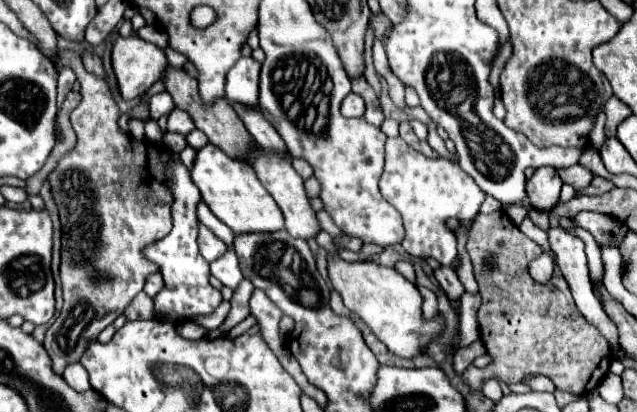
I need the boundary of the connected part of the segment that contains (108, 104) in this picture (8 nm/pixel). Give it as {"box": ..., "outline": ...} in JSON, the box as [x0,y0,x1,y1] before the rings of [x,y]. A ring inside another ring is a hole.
{"box":[44,48,172,374],"outline":[[[58,48],[56,54],[60,54],[56,56],[60,58],[58,68],[72,66],[76,80],[82,86],[80,88],[82,100],[72,110],[72,116],[70,116],[78,144],[58,162],[56,170],[48,176],[48,182],[52,184],[54,200],[60,210],[60,220],[62,220],[60,280],[64,288],[64,308],[56,318],[56,322],[48,328],[44,338],[44,348],[52,358],[52,366],[56,374],[62,374],[68,364],[80,360],[80,356],[90,346],[90,342],[94,342],[106,326],[110,326],[118,316],[124,314],[126,306],[144,288],[148,274],[156,270],[152,262],[144,258],[142,250],[148,244],[156,242],[158,238],[164,238],[172,230],[172,218],[170,218],[172,194],[168,190],[168,182],[164,176],[164,164],[168,160],[168,156],[164,156],[164,150],[156,148],[146,140],[134,140],[132,136],[122,134],[118,130],[118,106],[106,82],[84,70],[78,52]],[[94,268],[108,272],[112,280],[104,284],[92,284],[90,276]]]}

